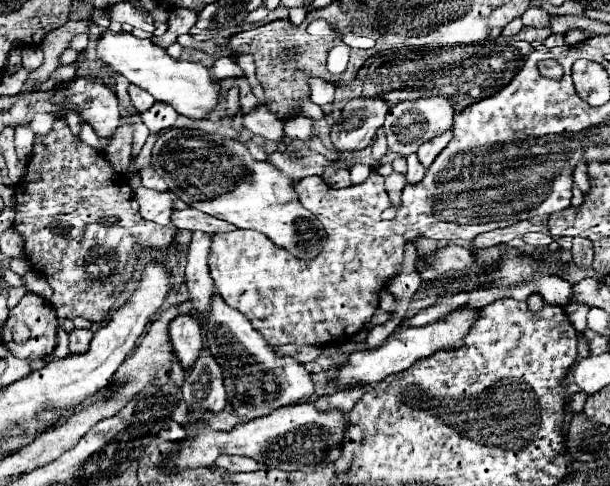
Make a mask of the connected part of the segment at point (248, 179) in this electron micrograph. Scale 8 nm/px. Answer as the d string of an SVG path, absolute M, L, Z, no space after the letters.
M165 129L159 139L153 145L151 151L151 165L155 167L155 173L169 181L169 191L175 193L181 201L185 201L189 207L199 209L211 217L217 217L221 221L227 221L235 227L243 229L257 229L265 233L275 245L287 249L295 257L301 259L313 259L315 253L323 249L325 243L325 229L323 225L301 207L297 201L297 195L293 191L291 177L285 177L279 169L269 165L267 161L255 161L249 155L249 149L245 143L237 139L229 139L215 133L195 131L195 129Z

